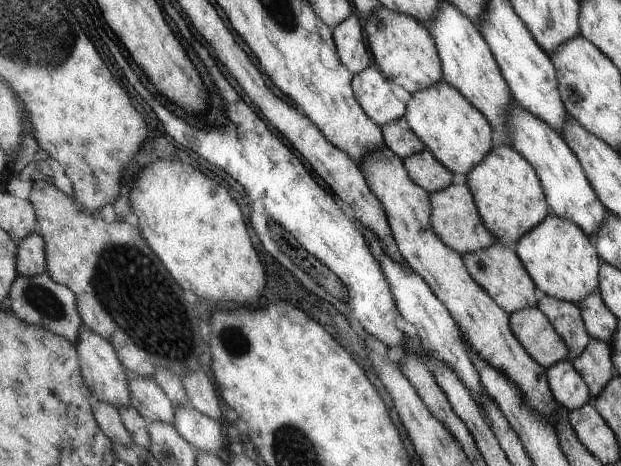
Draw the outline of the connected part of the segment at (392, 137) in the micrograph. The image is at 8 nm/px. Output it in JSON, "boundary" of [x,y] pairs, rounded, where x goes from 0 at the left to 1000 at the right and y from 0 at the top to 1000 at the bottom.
{"boundary":[[[652,253],[617,270],[620,311],[630,318],[647,343],[688,320],[688,311],[668,290],[667,277],[657,273]]]}

